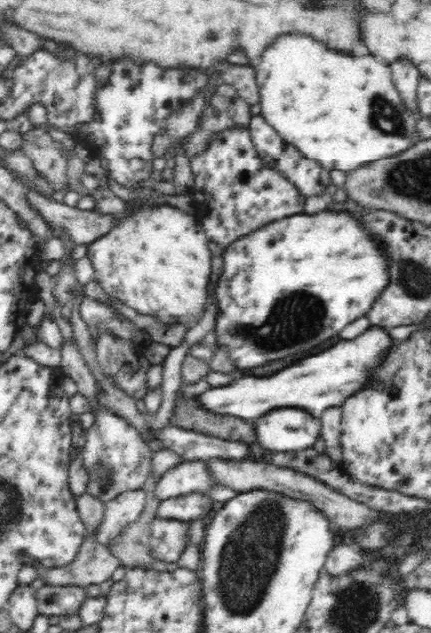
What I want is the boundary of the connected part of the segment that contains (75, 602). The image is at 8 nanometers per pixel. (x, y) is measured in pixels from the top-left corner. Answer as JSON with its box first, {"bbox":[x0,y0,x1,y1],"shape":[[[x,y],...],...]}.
{"bbox":[38,586,88,616],"shape":[[[46,586],[39,596],[42,602],[38,612],[46,616],[76,613],[80,603],[88,598],[86,588],[81,586]]]}

